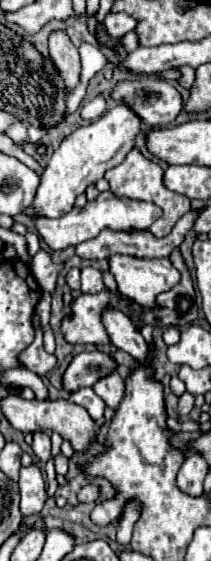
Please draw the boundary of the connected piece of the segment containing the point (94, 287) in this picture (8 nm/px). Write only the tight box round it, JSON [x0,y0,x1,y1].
[81,267,103,293]

